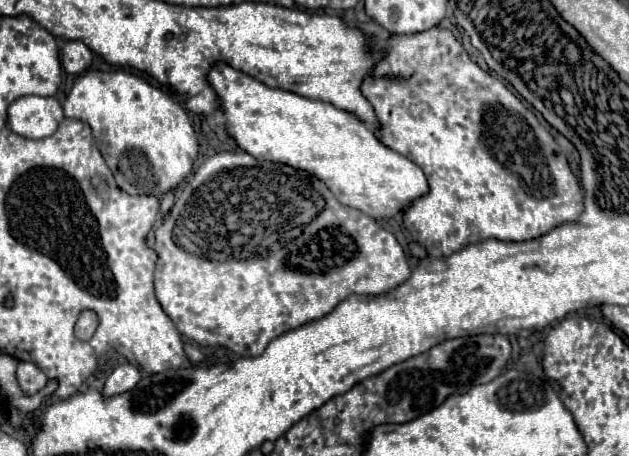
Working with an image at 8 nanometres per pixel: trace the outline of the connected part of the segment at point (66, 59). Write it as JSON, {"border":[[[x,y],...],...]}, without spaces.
{"border":[[[67,41],[61,49],[61,65],[67,73],[85,73],[89,63],[93,59],[93,53],[83,41]]]}

